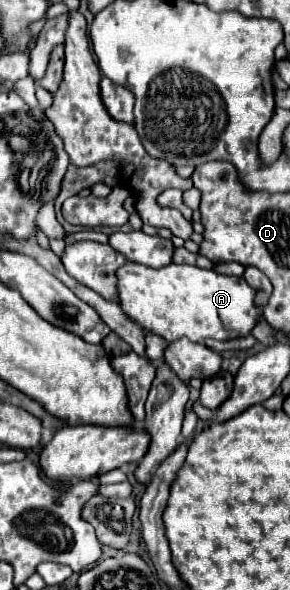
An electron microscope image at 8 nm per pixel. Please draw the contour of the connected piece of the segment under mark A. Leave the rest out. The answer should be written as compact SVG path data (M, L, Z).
M137 262L123 264L115 276L119 306L127 318L139 324L145 332L153 332L167 342L179 338L203 342L205 338L233 340L249 336L261 316L261 310L253 302L255 290L251 290L245 278L225 276L189 264L171 264L155 270Z

